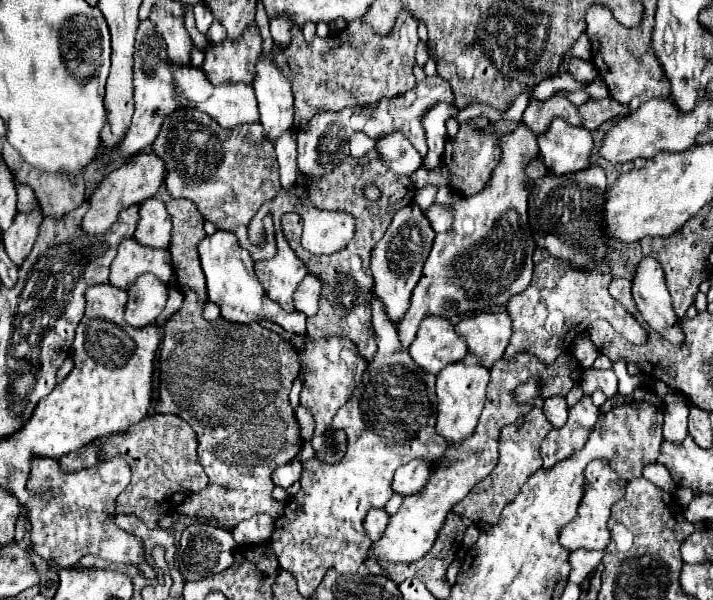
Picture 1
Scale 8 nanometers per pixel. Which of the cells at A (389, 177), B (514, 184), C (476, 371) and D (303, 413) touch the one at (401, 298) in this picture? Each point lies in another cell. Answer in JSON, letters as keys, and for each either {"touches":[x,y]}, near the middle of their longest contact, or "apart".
{"A":{"touches":[380,239]},"B":{"touches":[418,281]},"C":"apart","D":"apart"}

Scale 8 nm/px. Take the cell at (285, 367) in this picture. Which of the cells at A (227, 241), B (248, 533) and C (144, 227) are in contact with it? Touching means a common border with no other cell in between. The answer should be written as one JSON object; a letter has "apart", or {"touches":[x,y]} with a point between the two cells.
{"A":{"touches":[201,268]},"B":{"touches":[254,515]},"C":{"touches":[171,223]}}

